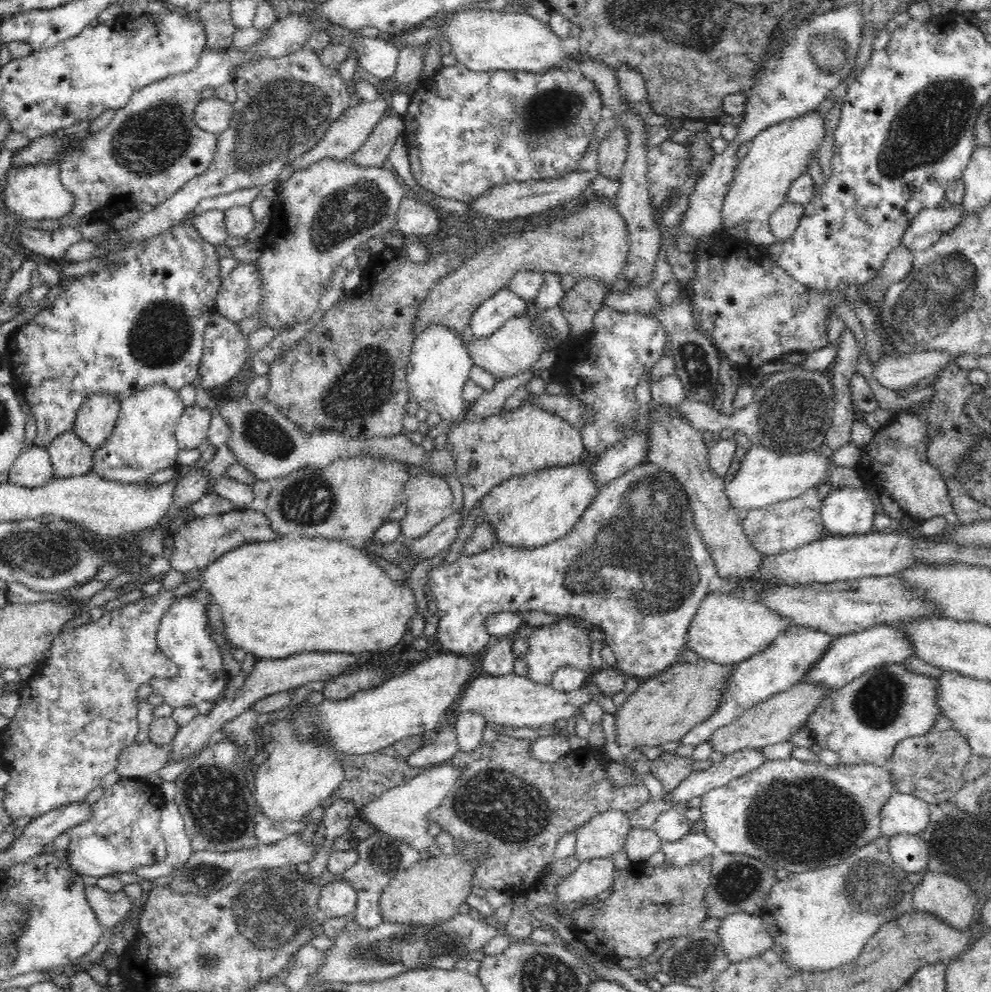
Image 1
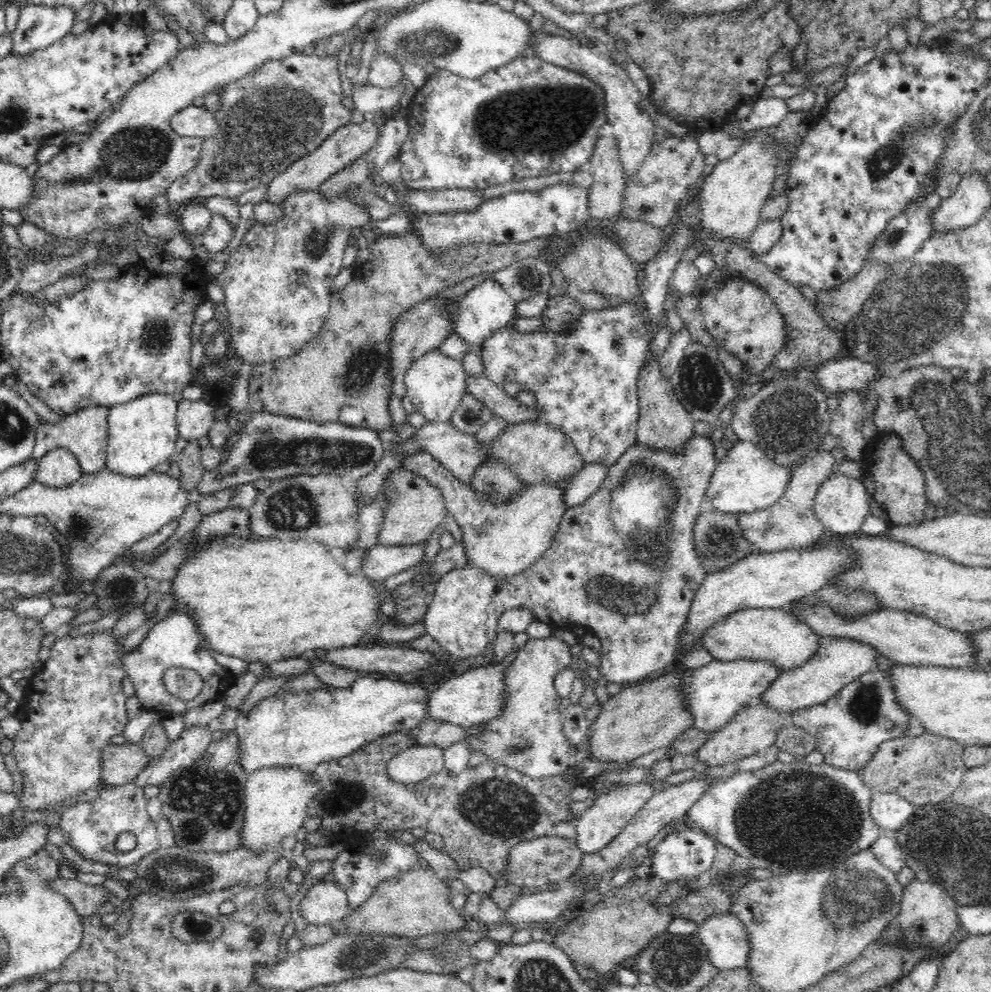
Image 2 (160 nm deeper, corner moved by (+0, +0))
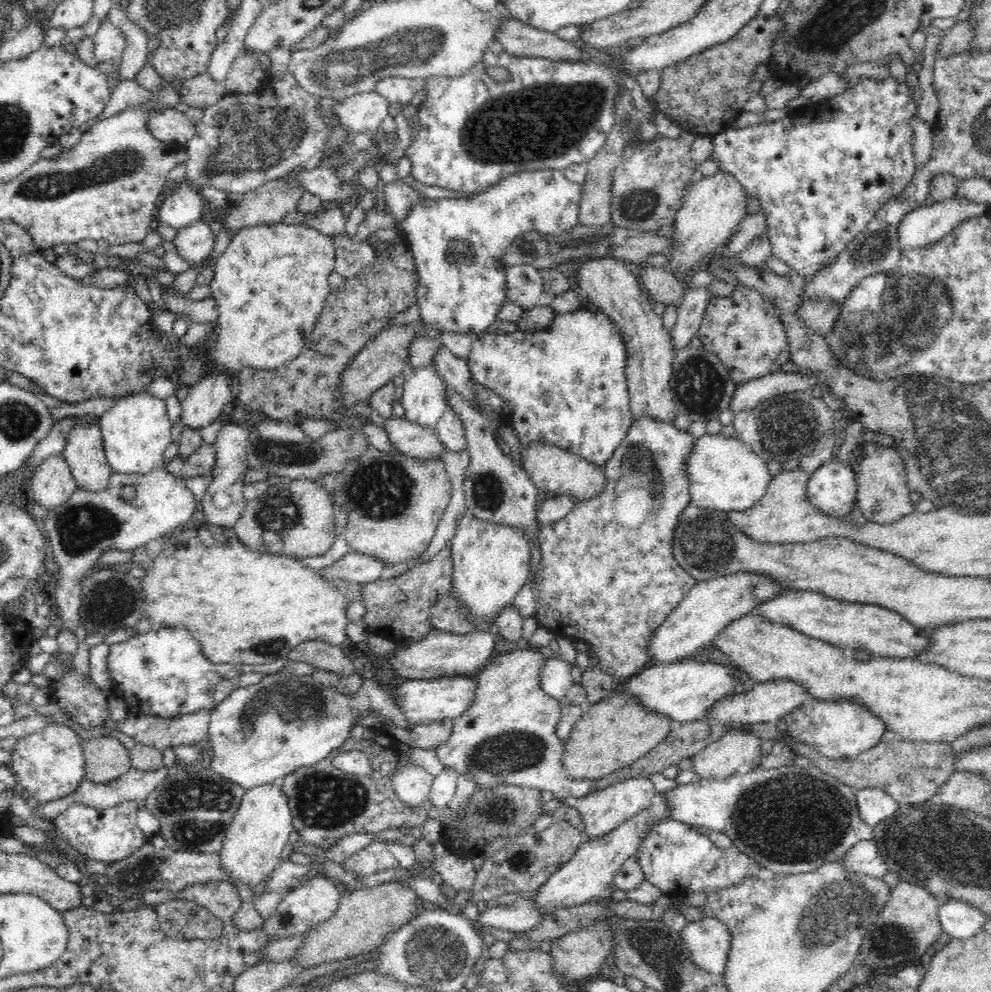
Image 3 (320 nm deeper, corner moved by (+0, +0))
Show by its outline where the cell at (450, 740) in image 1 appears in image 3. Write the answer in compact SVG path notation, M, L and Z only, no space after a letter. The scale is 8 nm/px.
M399 764L392 778L393 789L408 806L422 806L428 799L434 776L417 764Z

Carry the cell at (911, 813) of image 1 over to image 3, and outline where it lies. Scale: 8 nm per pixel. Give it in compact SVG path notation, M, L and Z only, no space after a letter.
M875 788L857 791L856 802L860 809L860 817L870 826L894 815L894 812L900 808L900 804L890 794Z

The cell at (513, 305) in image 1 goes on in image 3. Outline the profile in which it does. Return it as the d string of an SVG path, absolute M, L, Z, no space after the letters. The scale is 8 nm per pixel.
M544 169L531 170L514 173L508 177L501 178L494 186L482 190L478 193L470 193L466 198L440 198L435 201L424 200L422 205L416 206L414 210L408 211L406 218L397 222L399 235L406 243L407 247L412 251L414 264L419 276L419 284L417 286L417 297L415 304L418 305L421 320L428 326L438 331L456 332L457 334L470 334L474 338L482 336L484 333L491 331L492 324L498 321L497 314L501 306L507 300L506 288L506 268L502 263L502 256L506 254L506 250L521 234L534 231L540 234L557 235L569 231L579 224L579 208L580 200L582 200L582 186L572 182L566 178L563 170Z

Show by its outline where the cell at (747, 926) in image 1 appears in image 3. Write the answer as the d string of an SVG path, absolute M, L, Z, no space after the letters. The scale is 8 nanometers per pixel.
M705 916L679 932L690 960L712 974L723 974L730 952L731 934L717 918Z

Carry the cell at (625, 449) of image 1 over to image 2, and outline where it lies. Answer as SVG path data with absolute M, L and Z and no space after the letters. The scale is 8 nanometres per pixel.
M594 462L585 465L576 476L565 483L563 501L566 508L574 508L586 502L598 492L600 485L605 481L610 464Z

